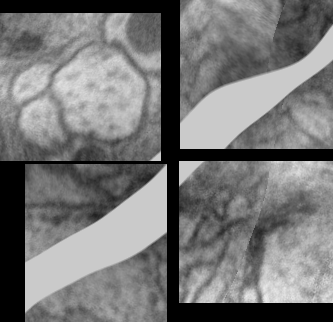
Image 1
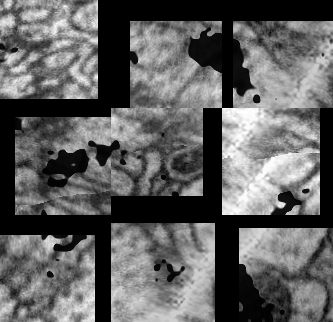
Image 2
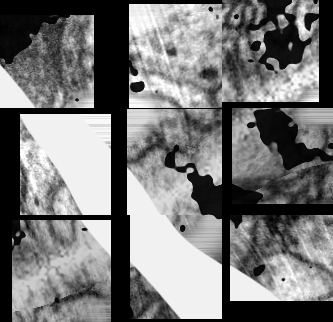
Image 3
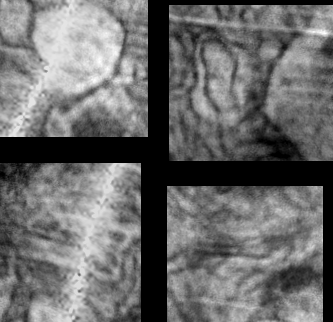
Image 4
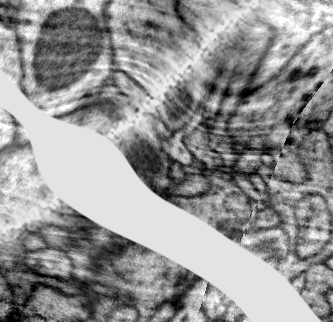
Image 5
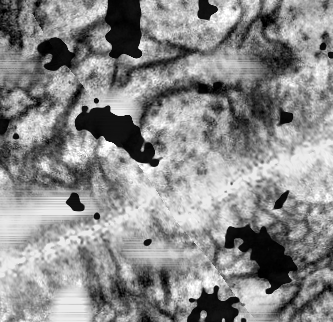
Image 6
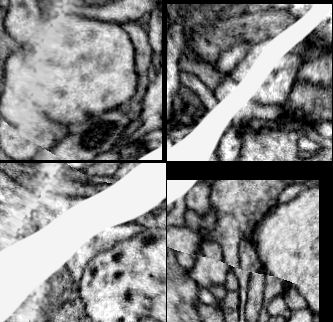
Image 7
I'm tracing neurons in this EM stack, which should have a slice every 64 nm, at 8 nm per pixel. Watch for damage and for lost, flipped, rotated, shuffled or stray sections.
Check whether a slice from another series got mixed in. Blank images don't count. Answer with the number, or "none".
6

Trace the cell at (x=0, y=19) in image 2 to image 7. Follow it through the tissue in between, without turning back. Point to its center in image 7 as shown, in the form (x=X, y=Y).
(x=300, y=321)

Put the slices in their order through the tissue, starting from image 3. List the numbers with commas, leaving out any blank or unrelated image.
3, 4, 1, 7, 5, 2

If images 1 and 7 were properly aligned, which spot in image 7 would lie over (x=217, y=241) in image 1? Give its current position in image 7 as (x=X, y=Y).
(x=209, y=205)

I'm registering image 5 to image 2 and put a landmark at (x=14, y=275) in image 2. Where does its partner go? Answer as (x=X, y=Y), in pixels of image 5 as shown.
(x=13, y=282)

